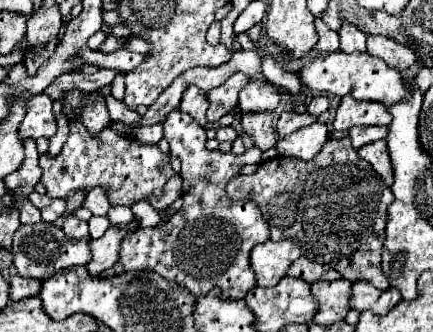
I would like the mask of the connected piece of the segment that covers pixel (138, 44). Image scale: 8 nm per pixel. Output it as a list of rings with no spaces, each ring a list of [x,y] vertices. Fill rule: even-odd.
[[[130,38],[130,42],[124,46],[126,50],[132,50],[132,52],[150,52],[152,50],[152,44],[142,40],[142,38]]]

